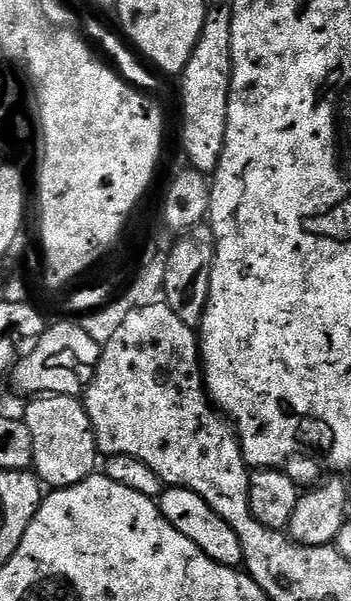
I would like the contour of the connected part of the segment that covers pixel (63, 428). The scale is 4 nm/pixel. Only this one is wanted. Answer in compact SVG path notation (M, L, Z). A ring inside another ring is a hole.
M45 394L30 399L27 411L21 414L33 436L33 473L44 487L64 490L96 473L100 461L93 424L78 397L69 394Z

